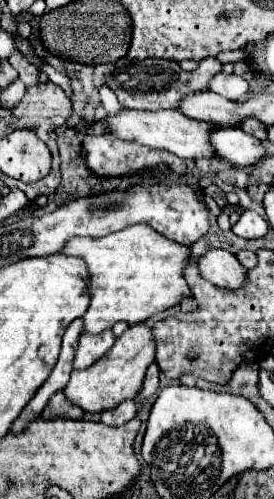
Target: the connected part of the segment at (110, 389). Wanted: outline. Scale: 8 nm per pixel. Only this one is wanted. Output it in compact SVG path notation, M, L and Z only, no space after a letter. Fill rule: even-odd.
M144 323L130 325L122 333L122 337L116 339L112 349L102 359L98 359L92 367L82 371L72 371L72 377L64 393L72 403L80 405L88 413L102 413L106 409L114 409L118 407L118 403L138 397L146 369L154 361L154 355L156 355L156 341L152 329L146 327Z

